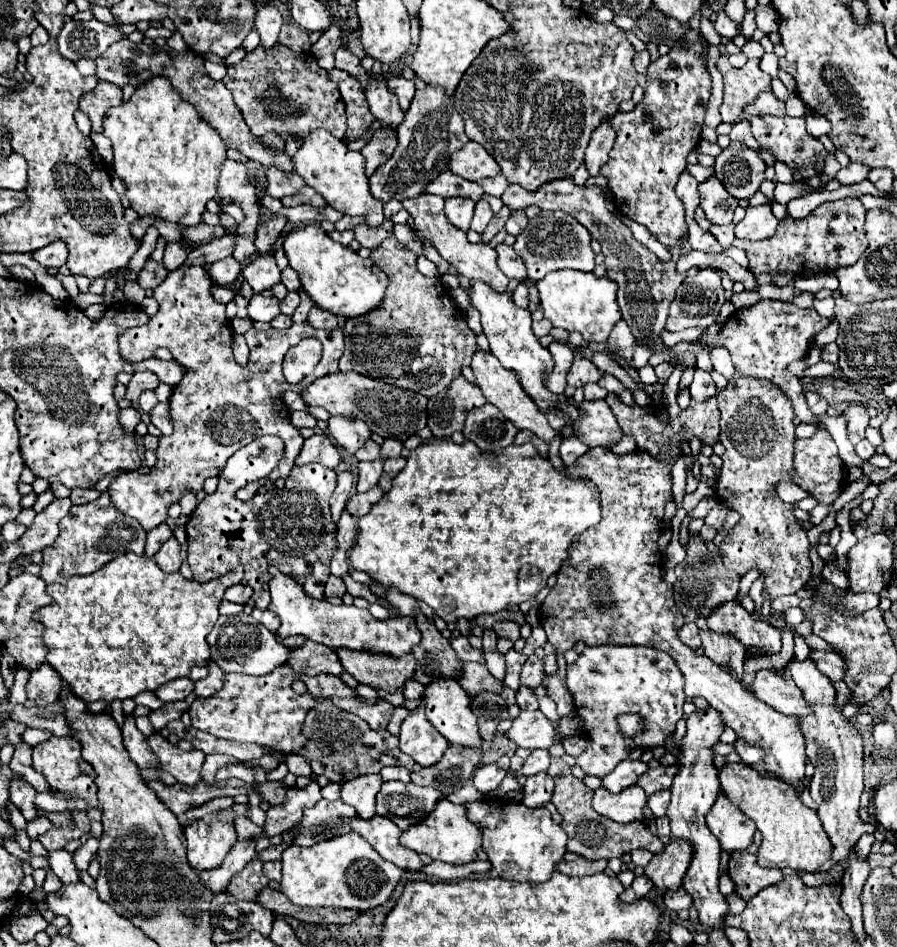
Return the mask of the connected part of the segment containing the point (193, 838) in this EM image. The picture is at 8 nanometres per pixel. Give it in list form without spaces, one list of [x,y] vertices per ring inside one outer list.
[[[234,803],[228,809],[220,809],[216,813],[194,819],[184,827],[190,867],[204,871],[222,865],[228,849],[232,843],[236,843],[234,819],[238,815],[244,815],[246,809],[248,805]]]

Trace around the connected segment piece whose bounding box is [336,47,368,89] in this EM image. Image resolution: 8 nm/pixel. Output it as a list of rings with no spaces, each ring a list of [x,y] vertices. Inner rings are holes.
[[[340,47],[340,49],[336,51],[336,67],[338,67],[340,71],[350,71],[350,73],[354,73],[354,77],[360,79],[360,87],[362,87],[362,89],[368,87],[368,75],[366,75],[364,67],[360,65],[360,59],[358,59],[354,53],[346,51],[344,47]]]

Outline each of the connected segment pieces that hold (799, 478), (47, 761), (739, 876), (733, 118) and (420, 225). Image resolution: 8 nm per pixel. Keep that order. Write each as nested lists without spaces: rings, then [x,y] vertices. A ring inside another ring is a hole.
[[[818,429],[816,435],[810,439],[796,441],[792,481],[796,485],[800,485],[802,489],[806,489],[818,503],[830,505],[844,491],[844,481],[846,481],[844,475],[846,475],[846,471],[844,471],[844,463],[842,463],[840,455],[838,455],[838,447],[826,429]]]
[[[50,737],[48,741],[34,747],[32,767],[44,775],[44,779],[48,781],[48,787],[52,791],[62,793],[66,799],[84,799],[88,807],[100,809],[100,801],[96,797],[96,785],[94,785],[96,773],[94,773],[92,765],[88,765],[82,759],[80,751],[82,751],[82,745],[74,737]]]
[[[754,847],[730,855],[728,875],[734,881],[736,893],[744,901],[754,897],[760,889],[764,889],[764,887],[768,887],[768,885],[782,879],[782,871],[778,871],[778,869],[762,869],[756,863]]]
[[[720,55],[716,67],[724,79],[722,121],[738,123],[744,115],[744,107],[750,105],[760,91],[770,87],[770,75],[760,69],[760,59],[748,59],[742,69],[736,69],[728,63],[726,55]]]
[[[420,195],[416,199],[406,199],[404,209],[410,213],[410,217],[414,219],[414,227],[420,235],[428,237],[434,247],[438,249],[438,253],[442,255],[442,259],[446,259],[460,275],[474,279],[474,281],[482,281],[486,285],[490,285],[494,291],[506,293],[506,285],[508,285],[508,277],[504,277],[504,273],[498,269],[496,265],[496,251],[488,245],[472,245],[466,239],[466,233],[456,229],[454,225],[448,225],[448,219],[444,217],[444,199],[438,195]]]

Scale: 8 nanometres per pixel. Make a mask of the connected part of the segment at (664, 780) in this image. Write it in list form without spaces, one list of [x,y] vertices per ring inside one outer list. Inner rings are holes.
[[[660,765],[656,769],[648,769],[648,773],[644,773],[644,777],[640,777],[640,781],[636,785],[642,787],[646,791],[646,795],[652,795],[656,791],[670,789],[674,775],[676,775],[676,765],[674,767]]]

